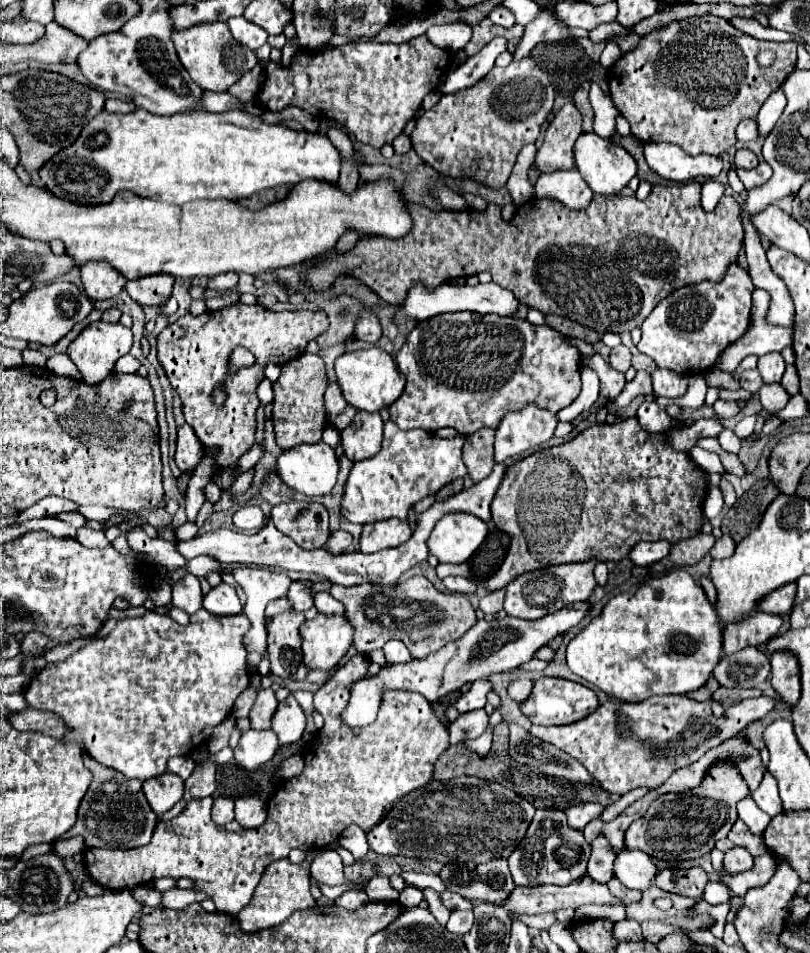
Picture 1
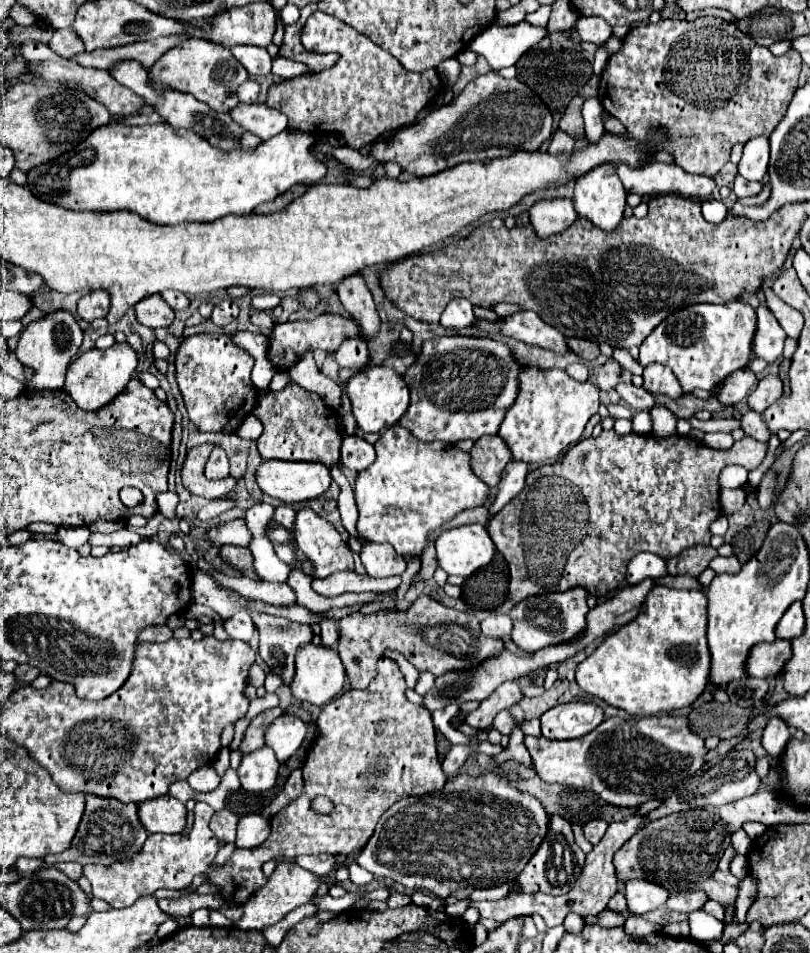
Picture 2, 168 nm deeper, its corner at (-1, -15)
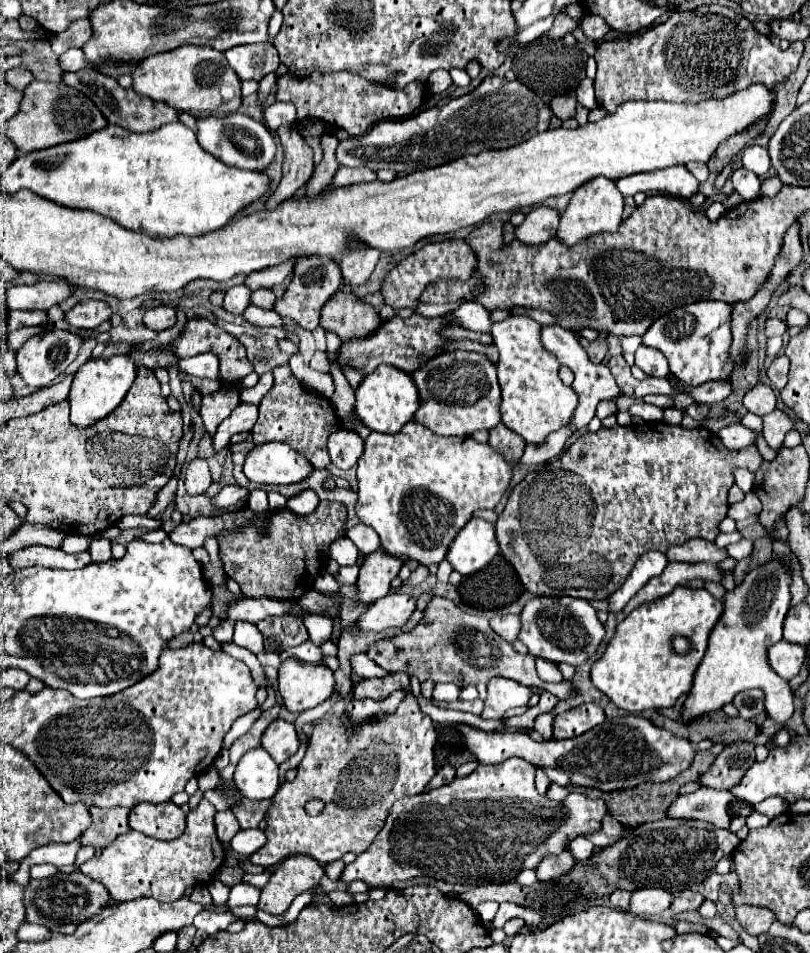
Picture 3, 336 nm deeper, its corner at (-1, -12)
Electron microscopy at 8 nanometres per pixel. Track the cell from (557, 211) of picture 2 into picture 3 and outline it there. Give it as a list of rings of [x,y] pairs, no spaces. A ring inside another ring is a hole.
[[[548,206],[532,208],[526,216],[526,220],[516,226],[516,238],[522,244],[546,244],[552,238],[552,232],[556,232],[556,224],[560,214]]]

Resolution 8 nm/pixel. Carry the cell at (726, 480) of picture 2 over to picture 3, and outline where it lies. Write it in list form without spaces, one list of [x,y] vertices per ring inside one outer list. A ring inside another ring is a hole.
[[[736,470],[736,484],[744,490],[744,492],[752,492],[754,490],[754,474],[748,470]]]

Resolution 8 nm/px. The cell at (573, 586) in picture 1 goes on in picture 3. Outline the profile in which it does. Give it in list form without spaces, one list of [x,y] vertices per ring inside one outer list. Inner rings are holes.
[[[538,596],[524,606],[520,618],[522,630],[518,638],[528,646],[532,656],[550,662],[566,662],[572,666],[584,664],[598,650],[606,634],[596,610],[586,600],[576,600],[570,596]]]

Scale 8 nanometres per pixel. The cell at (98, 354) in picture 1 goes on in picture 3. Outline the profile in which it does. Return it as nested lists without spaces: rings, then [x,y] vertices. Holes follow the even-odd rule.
[[[112,356],[100,360],[88,360],[74,376],[68,402],[70,402],[70,422],[76,428],[88,428],[94,422],[106,418],[112,410],[120,406],[136,378],[136,364],[130,356]]]

